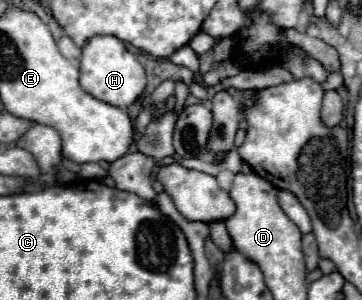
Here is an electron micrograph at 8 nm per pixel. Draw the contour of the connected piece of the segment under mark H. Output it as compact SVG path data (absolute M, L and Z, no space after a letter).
M97 35L97 37L91 37L89 45L83 47L79 83L95 99L125 109L143 93L147 81L145 81L143 65L125 47L125 43L121 39L117 39L113 35Z

